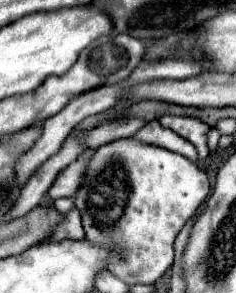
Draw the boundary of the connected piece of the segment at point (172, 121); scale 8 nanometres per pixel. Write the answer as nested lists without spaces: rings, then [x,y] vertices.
[[[161,116],[159,122],[161,122],[161,126],[171,128],[173,132],[177,132],[179,136],[183,136],[185,140],[189,140],[195,146],[199,164],[209,156],[209,150],[207,150],[209,126],[205,122],[201,122],[197,118],[189,118],[189,116]]]

